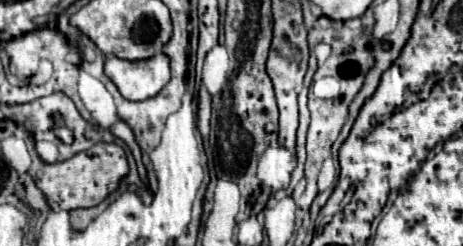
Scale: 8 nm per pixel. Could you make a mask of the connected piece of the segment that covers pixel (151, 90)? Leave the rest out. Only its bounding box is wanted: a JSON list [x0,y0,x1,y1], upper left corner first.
[104,52,170,100]

